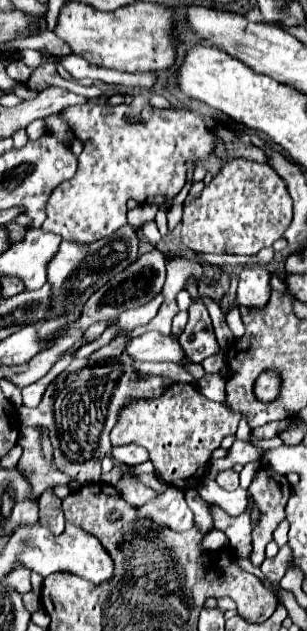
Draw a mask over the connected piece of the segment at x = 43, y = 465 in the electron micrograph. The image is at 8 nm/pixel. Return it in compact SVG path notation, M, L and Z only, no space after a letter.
M25 427L19 437L19 445L23 447L23 455L19 459L19 471L29 479L33 493L41 495L49 487L67 485L71 477L59 473L49 461L41 455L41 431L37 427Z

